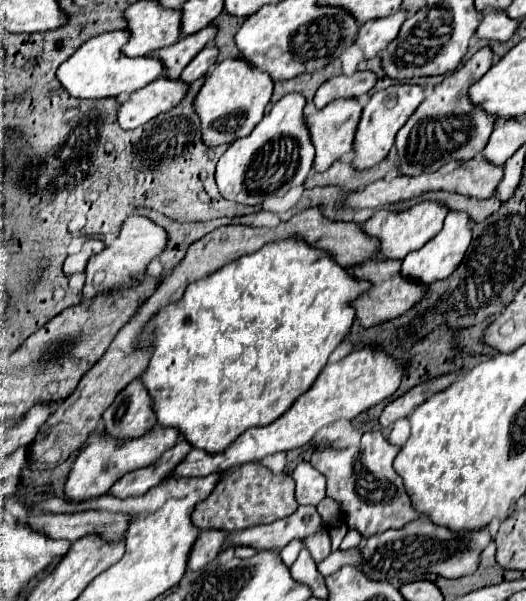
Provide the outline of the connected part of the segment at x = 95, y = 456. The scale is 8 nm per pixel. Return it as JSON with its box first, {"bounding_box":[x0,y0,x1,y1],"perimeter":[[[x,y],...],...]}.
{"bounding_box":[64,428,178,502],"perimeter":[[[164,428],[164,430],[156,430],[156,432],[152,430],[148,436],[142,436],[138,440],[126,440],[126,444],[114,444],[114,440],[106,440],[106,436],[102,436],[102,432],[96,432],[94,440],[90,440],[90,444],[84,448],[82,454],[78,454],[78,458],[74,460],[74,464],[70,468],[68,480],[64,484],[66,500],[84,502],[84,500],[106,494],[118,478],[154,462],[154,458],[162,456],[160,452],[162,450],[166,452],[166,448],[176,444],[176,440],[178,440],[178,432],[174,432],[172,428]]]}

